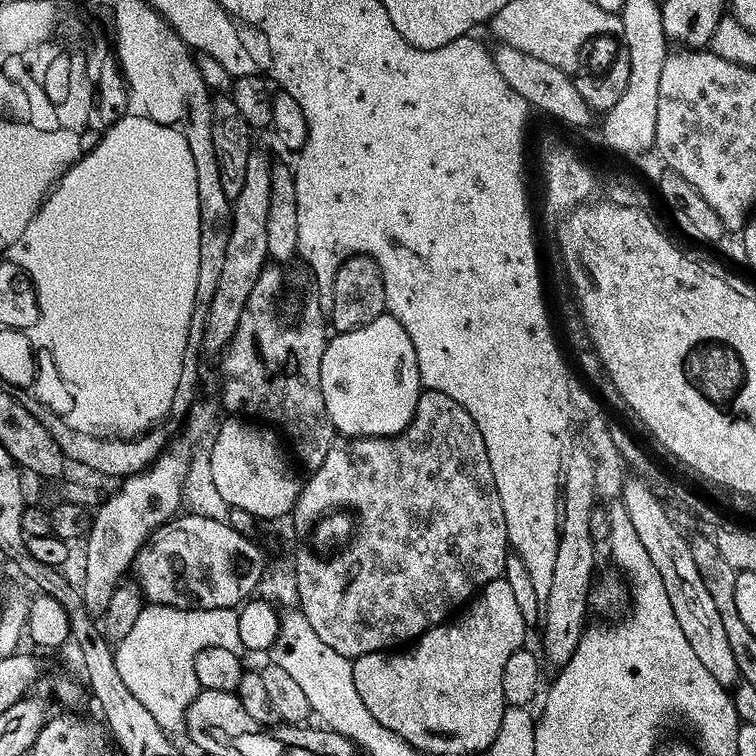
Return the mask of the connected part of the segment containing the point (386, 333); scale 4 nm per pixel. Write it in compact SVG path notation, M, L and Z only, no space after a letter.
M390 315L374 318L358 330L335 333L322 354L322 398L326 398L326 414L330 414L330 422L341 437L396 436L410 422L421 391L414 342L402 330L402 322Z

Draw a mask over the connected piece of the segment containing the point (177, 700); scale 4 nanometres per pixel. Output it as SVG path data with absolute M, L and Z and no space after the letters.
M148 604L138 614L130 634L115 645L116 665L126 690L154 714L154 722L169 734L184 732L184 719L190 702L202 691L194 672L196 655L210 646L226 646L239 653L243 644L238 636L239 614L236 608L171 608Z

